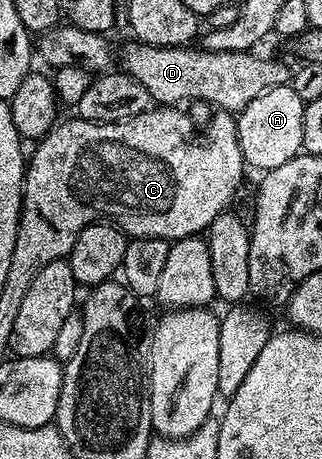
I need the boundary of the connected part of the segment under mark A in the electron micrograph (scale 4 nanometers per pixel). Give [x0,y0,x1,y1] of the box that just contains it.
[236,83,306,170]

